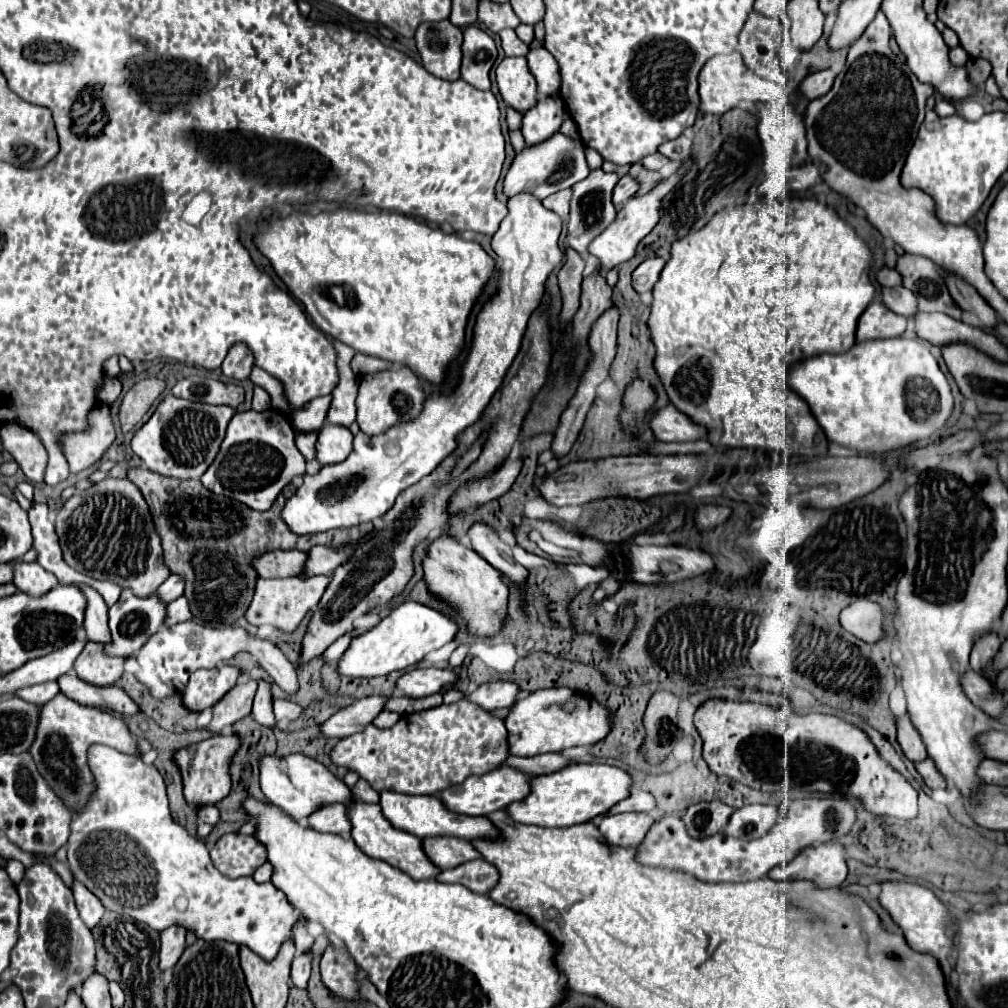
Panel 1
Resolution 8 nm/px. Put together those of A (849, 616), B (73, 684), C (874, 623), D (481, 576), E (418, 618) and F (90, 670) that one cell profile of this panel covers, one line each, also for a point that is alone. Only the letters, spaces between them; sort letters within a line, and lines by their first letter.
A C
B
D
E
F

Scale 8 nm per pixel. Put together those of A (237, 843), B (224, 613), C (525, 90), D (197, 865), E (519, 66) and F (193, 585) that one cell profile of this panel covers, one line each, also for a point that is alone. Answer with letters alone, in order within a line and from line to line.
A
B F
C E
D

